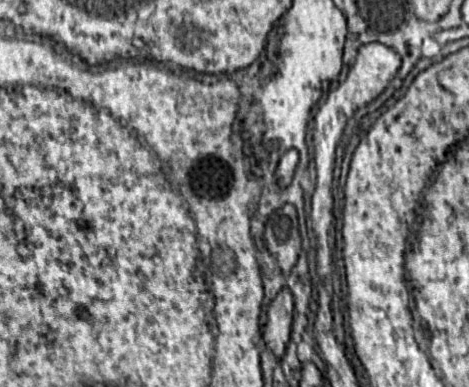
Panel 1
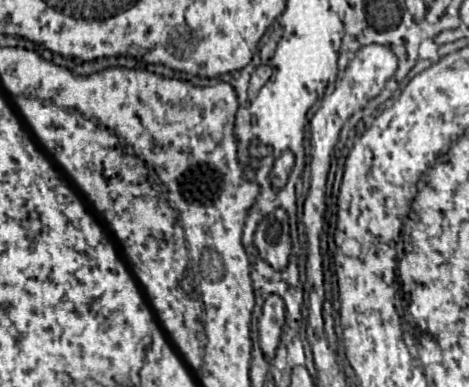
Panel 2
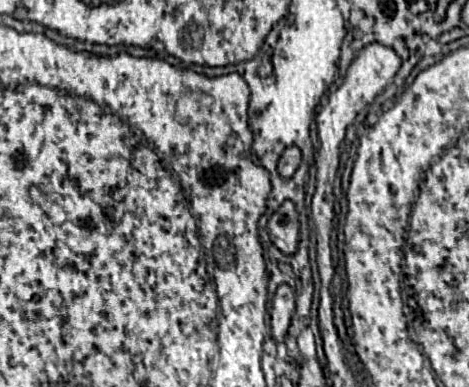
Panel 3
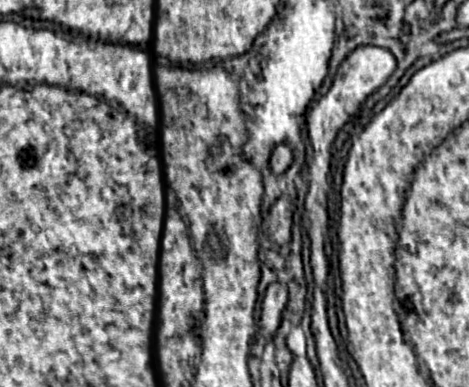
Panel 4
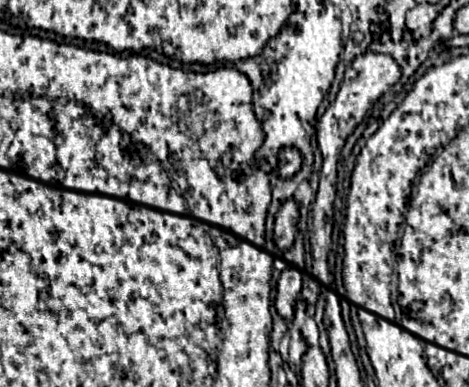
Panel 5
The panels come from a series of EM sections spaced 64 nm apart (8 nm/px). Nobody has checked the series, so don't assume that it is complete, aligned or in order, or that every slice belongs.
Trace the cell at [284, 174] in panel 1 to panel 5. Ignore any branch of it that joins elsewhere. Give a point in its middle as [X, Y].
[291, 160]

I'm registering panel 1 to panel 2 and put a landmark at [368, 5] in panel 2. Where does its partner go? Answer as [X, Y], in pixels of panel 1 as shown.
[371, 3]

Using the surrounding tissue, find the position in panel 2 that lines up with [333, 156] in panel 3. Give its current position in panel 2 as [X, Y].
[327, 160]

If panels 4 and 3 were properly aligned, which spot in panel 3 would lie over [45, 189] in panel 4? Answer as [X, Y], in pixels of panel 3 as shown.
[39, 189]

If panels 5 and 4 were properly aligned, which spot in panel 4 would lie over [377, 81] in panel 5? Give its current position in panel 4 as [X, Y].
[373, 75]

